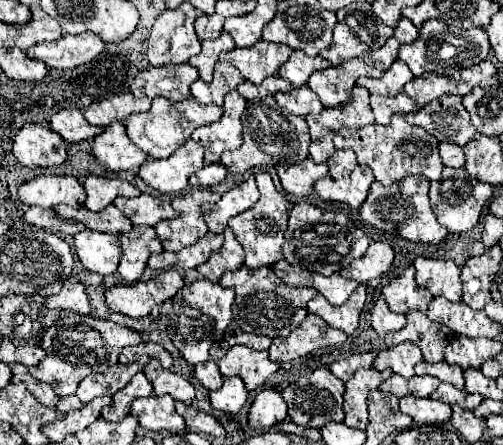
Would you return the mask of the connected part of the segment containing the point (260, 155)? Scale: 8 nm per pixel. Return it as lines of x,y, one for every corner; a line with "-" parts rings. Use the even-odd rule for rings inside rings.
258,97
248,101
246,111
242,113
242,127
244,127
244,143
236,151
224,153
220,159
220,163
230,173
244,173
254,167
294,165
308,157
310,133
306,119
278,107
274,97

